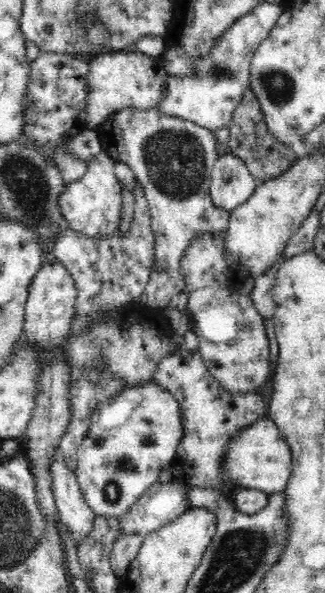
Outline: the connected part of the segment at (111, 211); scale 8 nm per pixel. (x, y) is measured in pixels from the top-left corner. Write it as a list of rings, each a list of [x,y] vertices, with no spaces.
[[[102,151],[88,161],[86,174],[82,178],[66,182],[66,188],[58,197],[58,204],[70,229],[89,238],[117,234],[122,218],[122,186],[116,179],[116,163],[107,152]]]

